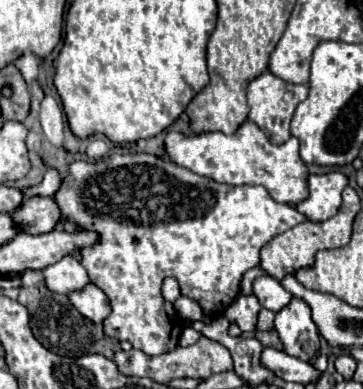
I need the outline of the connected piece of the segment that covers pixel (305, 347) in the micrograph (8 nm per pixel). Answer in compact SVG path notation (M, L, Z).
M292 298L292 302L276 314L274 328L288 356L296 356L300 360L312 360L314 354L318 354L320 334L312 320L310 306L304 300Z

